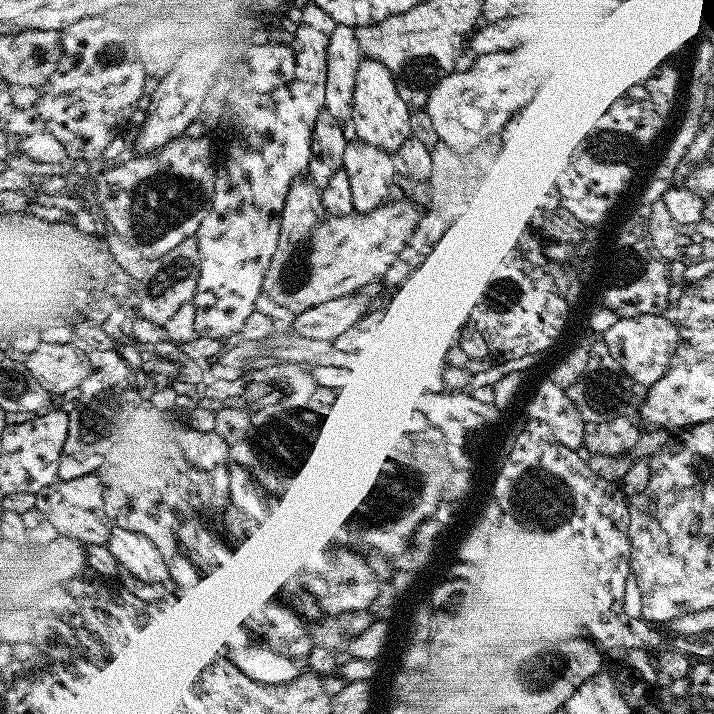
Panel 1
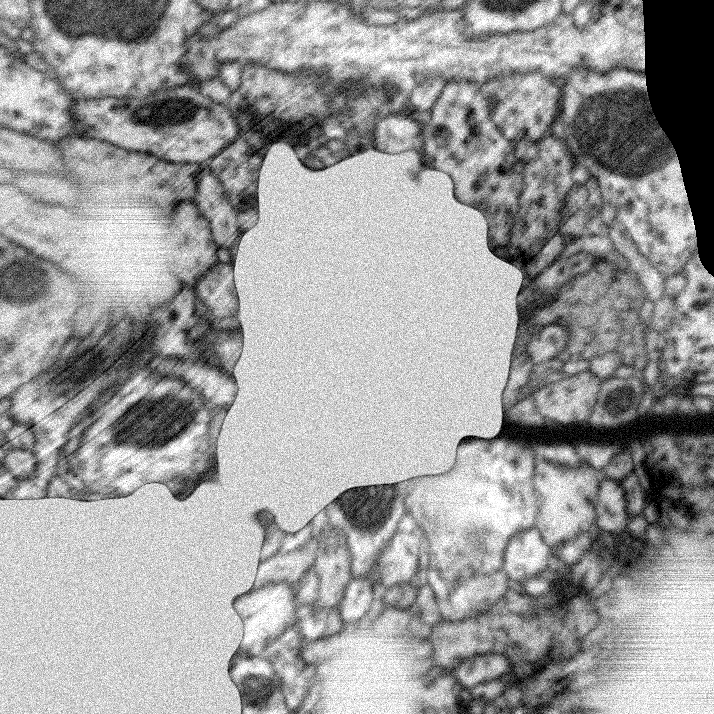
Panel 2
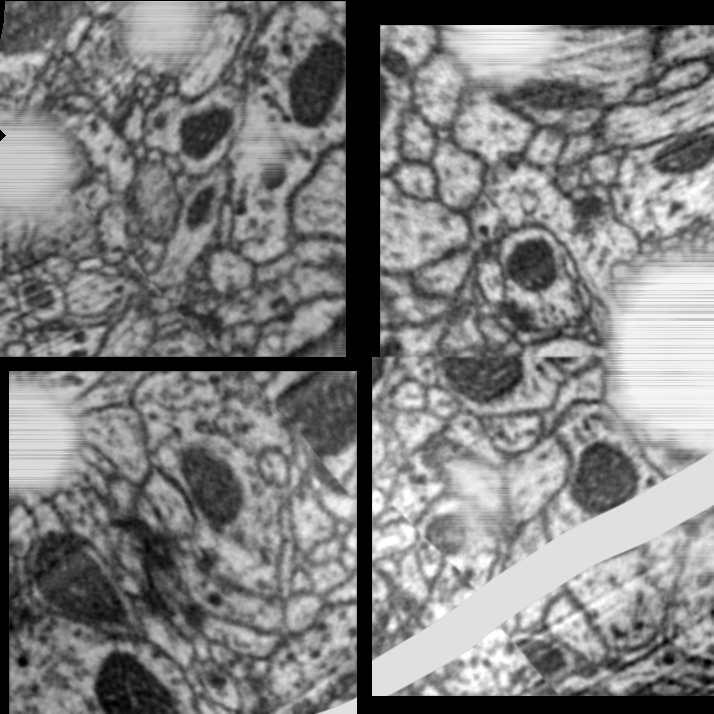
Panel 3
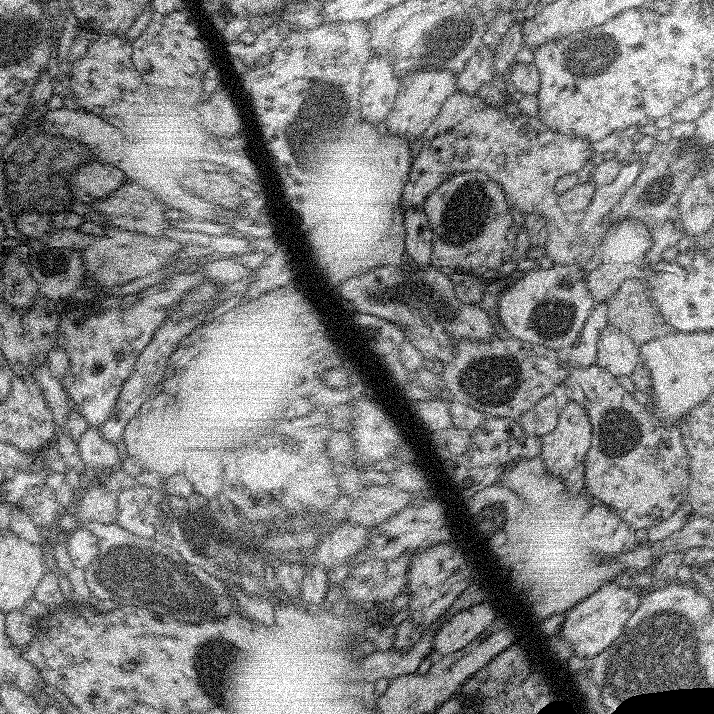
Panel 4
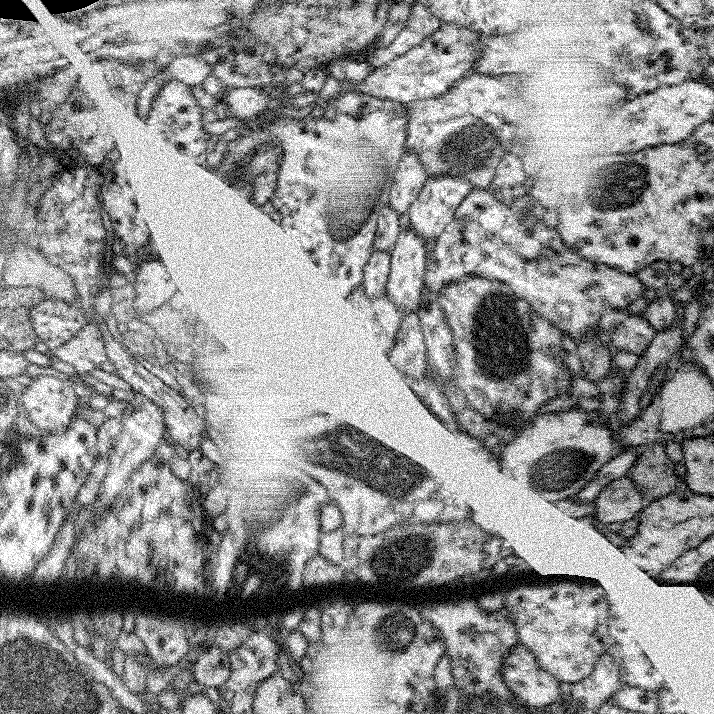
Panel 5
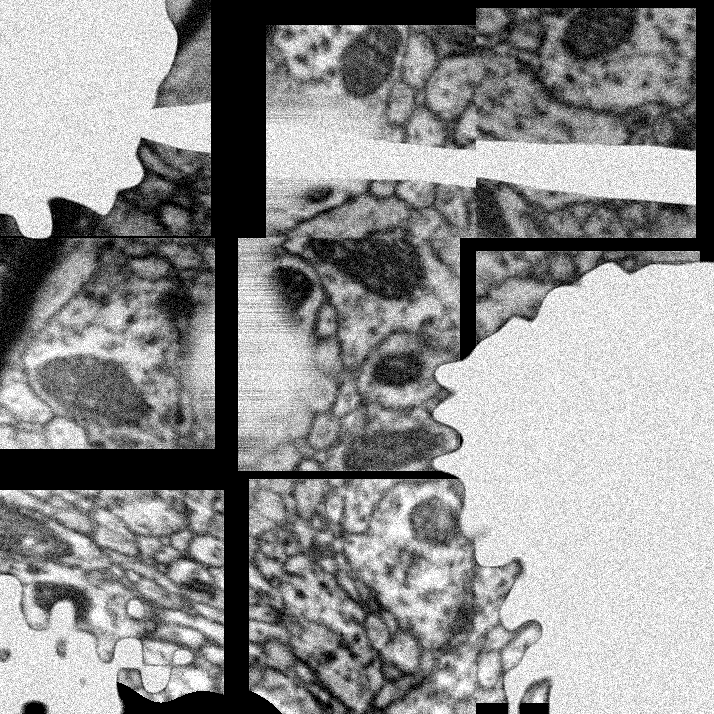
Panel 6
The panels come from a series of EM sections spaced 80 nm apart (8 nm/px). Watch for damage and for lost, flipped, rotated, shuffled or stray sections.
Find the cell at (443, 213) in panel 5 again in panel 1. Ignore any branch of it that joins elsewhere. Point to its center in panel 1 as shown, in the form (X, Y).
(381, 113)

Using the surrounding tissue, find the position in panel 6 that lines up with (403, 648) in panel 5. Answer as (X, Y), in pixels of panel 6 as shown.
(439, 538)

